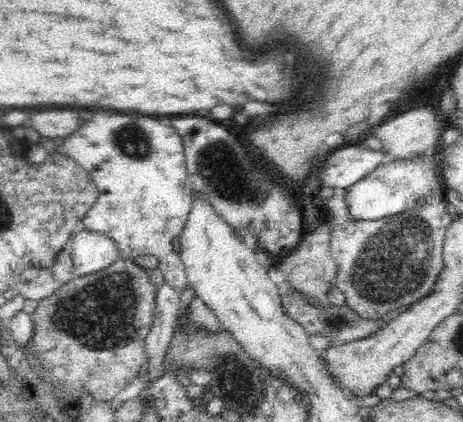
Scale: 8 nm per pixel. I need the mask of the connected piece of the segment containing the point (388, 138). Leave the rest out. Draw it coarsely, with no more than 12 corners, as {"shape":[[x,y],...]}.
{"shape":[[415,106],[371,134],[389,160],[439,149],[443,123]]}

